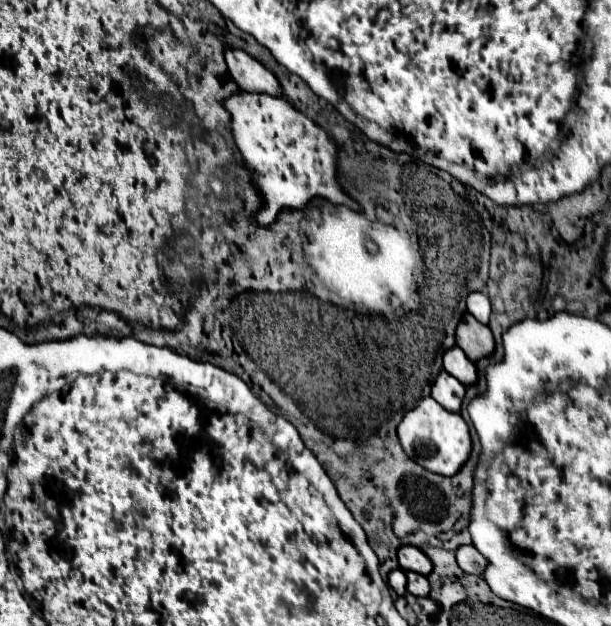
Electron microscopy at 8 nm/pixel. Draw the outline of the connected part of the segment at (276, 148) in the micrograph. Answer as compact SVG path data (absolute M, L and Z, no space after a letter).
M239 91L223 101L231 115L231 133L241 153L241 161L251 171L253 187L257 189L263 205L253 213L255 225L267 229L285 209L305 209L315 199L327 199L333 205L345 205L361 213L361 205L353 201L337 181L337 145L305 113L295 109L287 97L273 97L265 93Z

